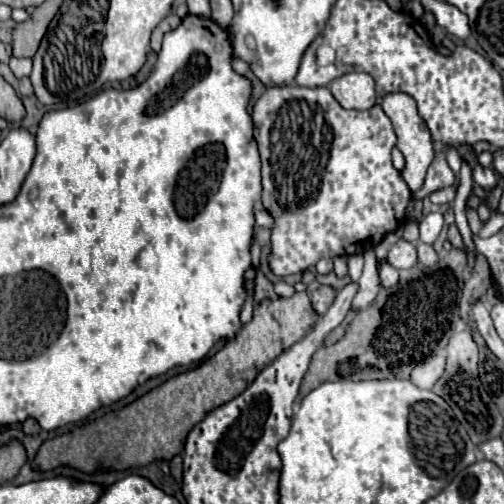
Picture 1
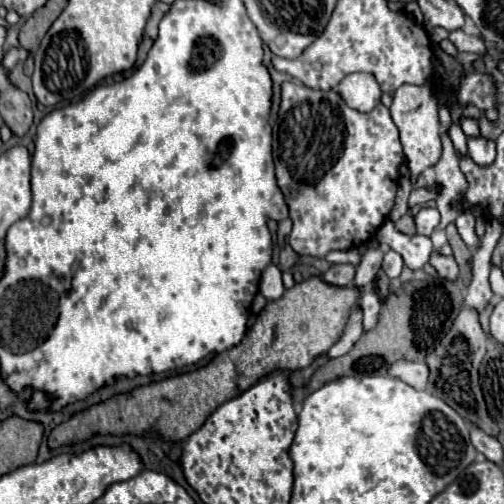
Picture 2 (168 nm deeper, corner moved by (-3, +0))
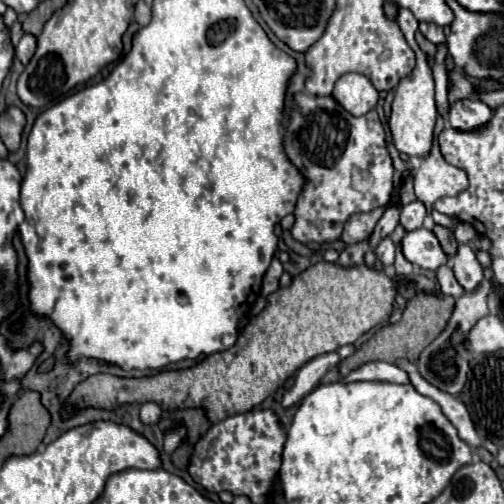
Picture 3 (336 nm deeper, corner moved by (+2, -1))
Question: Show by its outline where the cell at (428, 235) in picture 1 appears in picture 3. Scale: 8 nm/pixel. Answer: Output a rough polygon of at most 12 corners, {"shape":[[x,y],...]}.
{"shape":[[422,202],[402,206],[400,224],[410,232],[422,228],[426,206]]}

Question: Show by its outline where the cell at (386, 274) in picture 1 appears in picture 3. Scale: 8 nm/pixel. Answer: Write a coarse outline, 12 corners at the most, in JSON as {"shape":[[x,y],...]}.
{"shape":[[384,238],[376,256],[384,268],[394,264],[396,244]]}

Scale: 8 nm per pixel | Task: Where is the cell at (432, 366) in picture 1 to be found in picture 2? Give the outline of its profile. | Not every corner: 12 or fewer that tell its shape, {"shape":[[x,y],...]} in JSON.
{"shape":[[395,361],[387,373],[415,389],[425,389],[425,363]]}

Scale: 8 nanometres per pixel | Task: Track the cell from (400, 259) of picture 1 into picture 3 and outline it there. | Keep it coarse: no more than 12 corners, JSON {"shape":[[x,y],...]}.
{"shape":[[424,228],[402,238],[408,262],[436,270],[448,260],[436,236]]}

